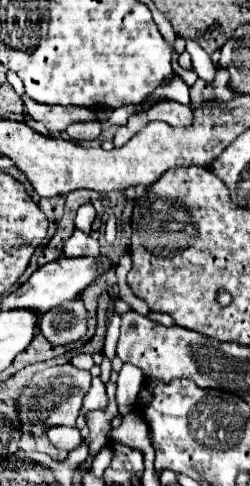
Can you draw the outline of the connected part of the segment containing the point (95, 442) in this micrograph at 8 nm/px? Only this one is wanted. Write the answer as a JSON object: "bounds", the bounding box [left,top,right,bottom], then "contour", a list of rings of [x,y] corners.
{"bounds":[83,382,117,466],"contour":[[[109,382],[107,384],[107,396],[109,396],[109,406],[105,408],[105,412],[99,412],[98,410],[90,411],[85,414],[85,421],[89,427],[89,438],[85,440],[91,448],[91,454],[89,458],[83,462],[85,466],[91,466],[93,462],[93,456],[101,450],[103,444],[107,444],[107,438],[105,438],[105,432],[109,432],[109,422],[117,416],[117,402],[115,402],[115,384]]]}

